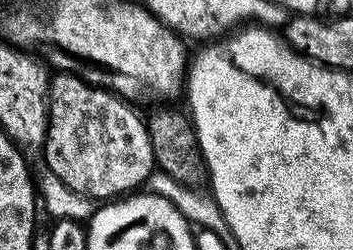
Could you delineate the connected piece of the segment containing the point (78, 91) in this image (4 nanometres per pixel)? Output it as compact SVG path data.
M56 72L47 82L47 138L41 146L43 157L47 160L45 169L51 172L73 192L79 193L83 197L90 198L95 203L103 203L108 199L119 199L140 187L146 186L147 180L152 173L156 172L155 156L153 155L153 143L149 143L149 131L146 120L142 116L138 117L134 113L132 106L124 101L117 93L112 93L109 89L101 89L97 85L90 85L85 79L81 79L76 73Z

